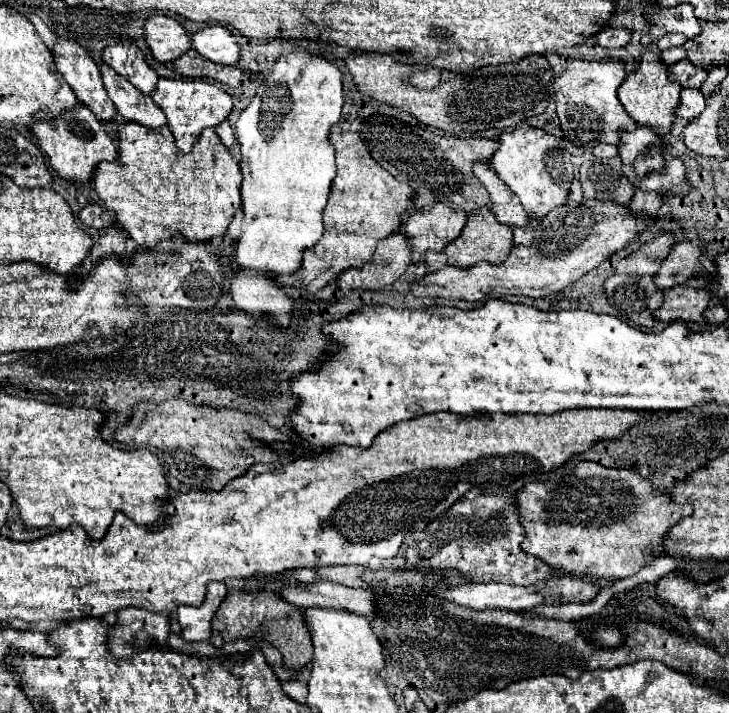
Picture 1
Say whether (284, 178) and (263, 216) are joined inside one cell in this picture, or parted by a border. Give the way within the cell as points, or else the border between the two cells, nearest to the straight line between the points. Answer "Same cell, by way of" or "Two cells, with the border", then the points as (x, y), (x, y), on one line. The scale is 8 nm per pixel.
Same cell, by way of (267, 197)

